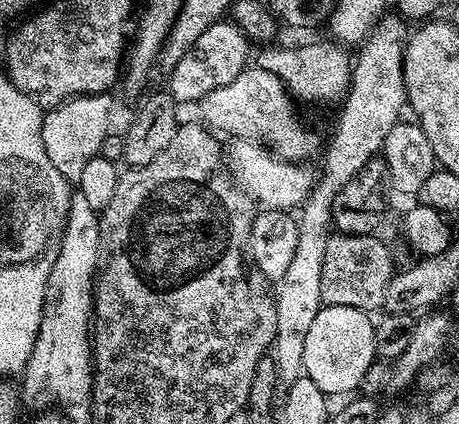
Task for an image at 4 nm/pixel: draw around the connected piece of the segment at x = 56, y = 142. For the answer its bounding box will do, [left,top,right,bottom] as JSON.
[42,93,112,183]

